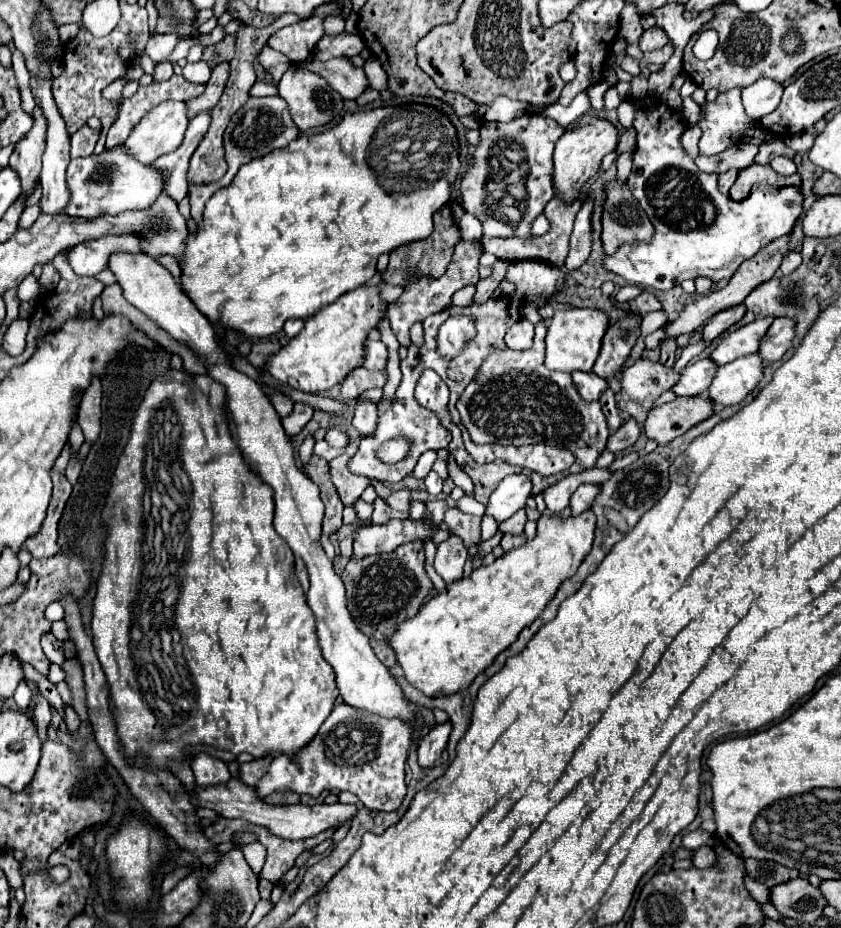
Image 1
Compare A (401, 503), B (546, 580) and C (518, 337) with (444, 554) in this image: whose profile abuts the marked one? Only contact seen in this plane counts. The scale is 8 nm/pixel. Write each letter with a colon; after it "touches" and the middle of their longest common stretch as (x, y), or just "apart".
A: apart
B: touches (456, 580)
C: apart

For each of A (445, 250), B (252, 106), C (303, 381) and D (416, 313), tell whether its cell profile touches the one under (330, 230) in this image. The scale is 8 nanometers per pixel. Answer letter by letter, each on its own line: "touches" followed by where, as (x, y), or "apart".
A: touches (421, 239)
B: touches (236, 174)
C: touches (335, 301)
D: apart

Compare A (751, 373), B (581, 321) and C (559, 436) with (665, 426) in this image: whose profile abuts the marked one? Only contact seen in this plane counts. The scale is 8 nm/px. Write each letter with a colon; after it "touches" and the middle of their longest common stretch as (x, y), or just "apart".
A: touches (711, 399)
B: apart
C: apart

